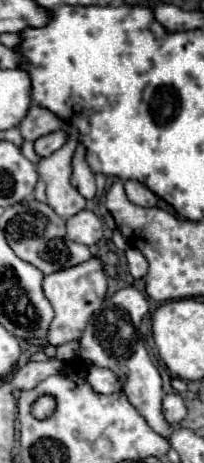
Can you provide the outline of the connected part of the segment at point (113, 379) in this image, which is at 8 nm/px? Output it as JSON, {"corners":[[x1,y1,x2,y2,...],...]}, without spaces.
{"corners":[[90,367,88,381,94,391,104,393,104,395,116,393,122,389,122,379,118,379,118,375,114,375,114,371,106,371,102,367]]}

